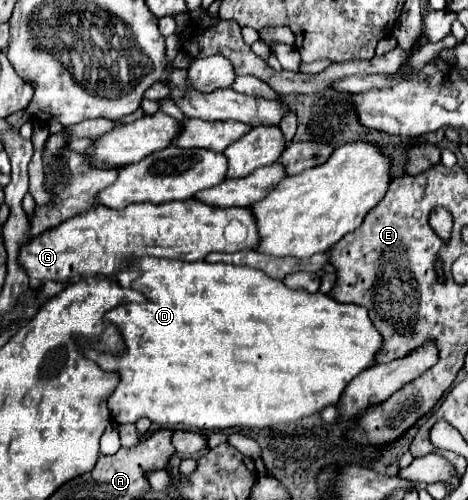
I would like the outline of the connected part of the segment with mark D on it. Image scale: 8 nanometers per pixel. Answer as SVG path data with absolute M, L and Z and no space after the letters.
M141 258L141 260L135 260L135 264L131 264L131 268L123 270L117 276L117 282L123 284L125 288L135 288L147 296L147 302L143 302L143 304L117 306L113 310L109 310L105 316L121 330L127 350L121 356L97 354L97 352L91 352L91 348L85 350L85 354L91 360L95 360L101 368L121 374L119 386L109 396L109 410L113 416L117 416L117 420L115 420L117 424L127 424L127 422L135 424L139 418L149 418L151 422L161 424L165 428L181 426L181 428L189 428L189 430L225 430L225 428L233 428L233 426L271 428L277 424L295 422L295 420L301 420L301 418L307 418L311 414L321 412L325 406L337 404L343 390L347 388L347 384L361 370L367 370L377 364L377 354L383 348L383 338L379 336L379 330L371 324L367 308L357 306L357 304L341 304L323 292L307 294L303 290L291 290L281 280L275 280L275 278L267 276L265 272L259 272L259 270L247 268L247 266L231 266L231 264L223 264L223 262L211 264L205 260L183 262L183 260L165 260L165 258Z

